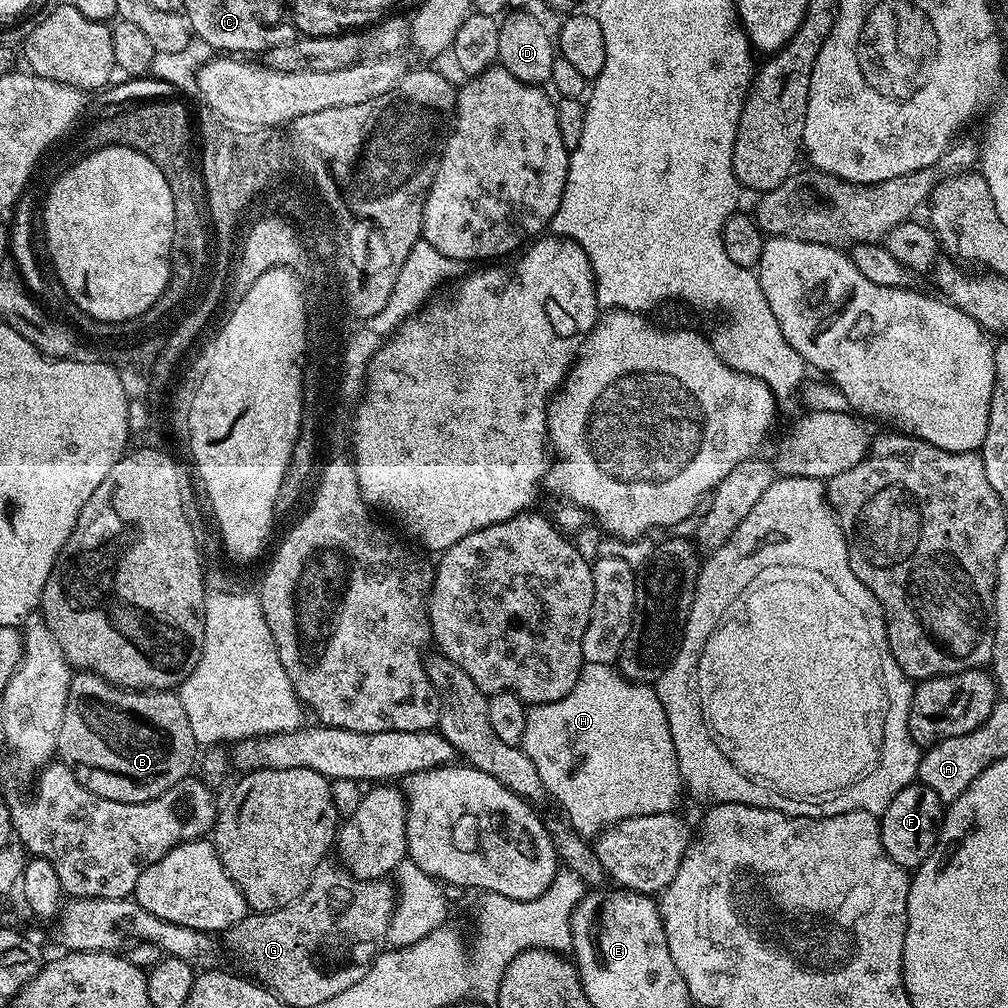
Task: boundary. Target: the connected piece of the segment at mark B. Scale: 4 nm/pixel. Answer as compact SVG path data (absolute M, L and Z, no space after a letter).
M77 671L70 682L70 694L66 702L66 714L62 714L62 730L58 730L58 742L56 750L59 759L71 768L79 784L85 784L94 794L98 794L107 800L122 802L123 804L141 804L147 800L158 798L170 786L182 782L193 771L192 763L196 760L198 745L194 738L194 730L190 730L190 721L186 718L186 710L182 710L182 702L179 695L172 690L129 690L127 688L117 688L103 680L98 674Z

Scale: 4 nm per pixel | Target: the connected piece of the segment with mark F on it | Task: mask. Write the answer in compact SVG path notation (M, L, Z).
M919 782L906 786L906 790L902 790L902 794L898 794L898 798L894 798L894 802L890 802L890 806L886 806L886 810L878 816L884 855L902 869L919 868L934 850L945 811L945 801L940 800L930 786Z

